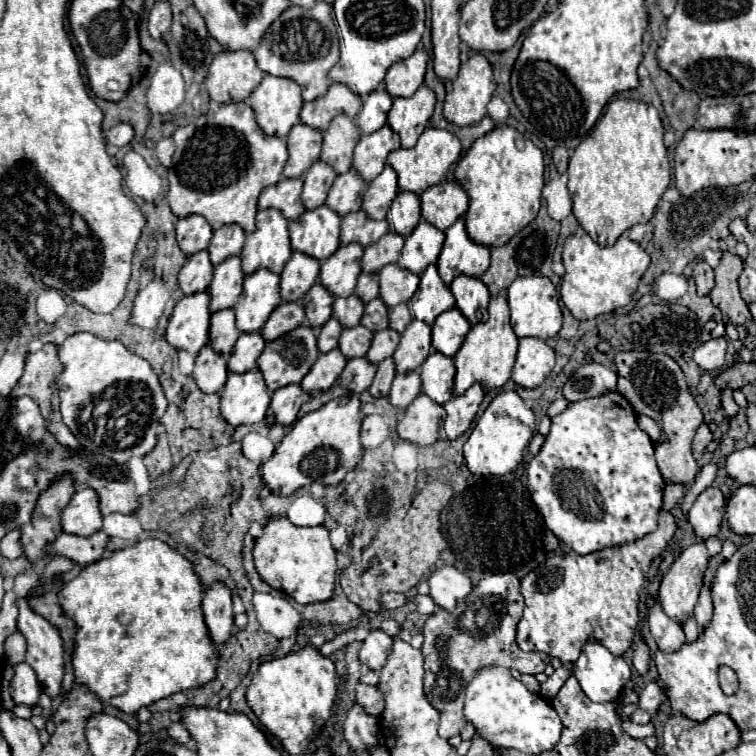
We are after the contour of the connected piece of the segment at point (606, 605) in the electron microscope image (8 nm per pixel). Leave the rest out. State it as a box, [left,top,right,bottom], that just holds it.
[518,509,674,663]

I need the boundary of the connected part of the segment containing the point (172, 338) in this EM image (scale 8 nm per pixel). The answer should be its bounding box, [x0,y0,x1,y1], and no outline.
[166,291,210,355]

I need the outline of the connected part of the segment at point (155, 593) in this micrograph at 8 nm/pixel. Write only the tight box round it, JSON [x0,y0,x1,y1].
[58,539,220,715]

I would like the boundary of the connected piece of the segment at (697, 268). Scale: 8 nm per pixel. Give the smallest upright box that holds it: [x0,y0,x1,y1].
[694,261,714,297]

